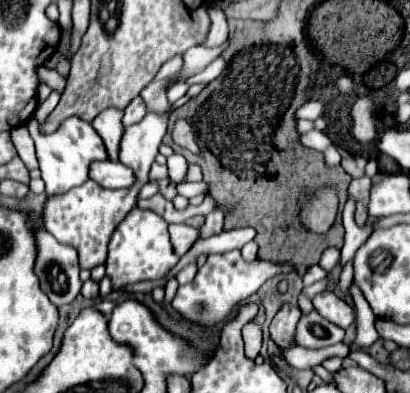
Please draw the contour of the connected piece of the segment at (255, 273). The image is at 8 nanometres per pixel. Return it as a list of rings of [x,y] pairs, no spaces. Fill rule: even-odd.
[[[227,251],[219,255],[209,255],[207,263],[197,271],[191,285],[183,285],[177,289],[175,299],[171,301],[171,307],[177,309],[181,315],[185,315],[189,321],[199,325],[215,325],[217,321],[225,319],[229,311],[259,291],[259,287],[269,281],[275,275],[289,275],[297,271],[293,263],[271,263],[271,261],[251,261],[247,263],[241,257],[241,251]]]

